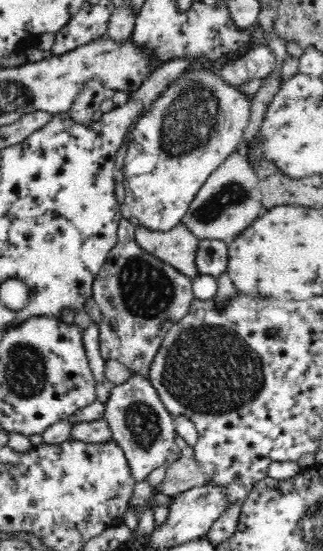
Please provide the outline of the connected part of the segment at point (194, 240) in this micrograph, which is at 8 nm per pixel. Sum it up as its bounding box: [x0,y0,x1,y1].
[136,223,200,279]

